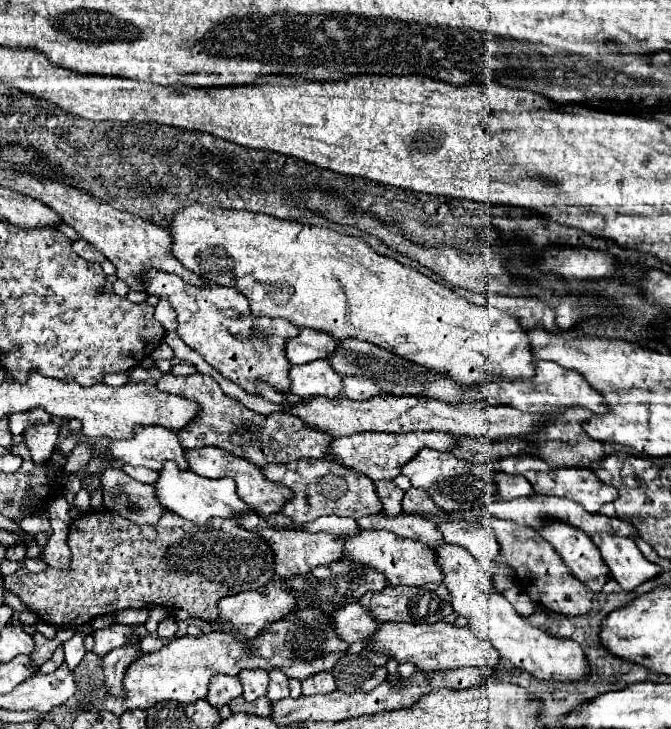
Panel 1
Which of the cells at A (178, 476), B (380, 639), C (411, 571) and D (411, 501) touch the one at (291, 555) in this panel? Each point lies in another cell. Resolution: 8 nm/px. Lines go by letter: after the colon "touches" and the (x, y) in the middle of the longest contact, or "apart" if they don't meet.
A: touches (243, 514)
B: apart
C: touches (342, 546)
D: apart

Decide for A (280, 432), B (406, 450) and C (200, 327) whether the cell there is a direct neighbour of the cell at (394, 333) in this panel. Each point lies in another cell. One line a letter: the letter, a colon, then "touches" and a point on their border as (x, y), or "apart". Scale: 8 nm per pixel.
A: apart
B: apart
C: touches (250, 306)

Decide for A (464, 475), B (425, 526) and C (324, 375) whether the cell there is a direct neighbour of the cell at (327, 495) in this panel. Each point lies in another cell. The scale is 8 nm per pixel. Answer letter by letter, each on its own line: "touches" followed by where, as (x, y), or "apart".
A: apart
B: touches (369, 515)
C: apart

